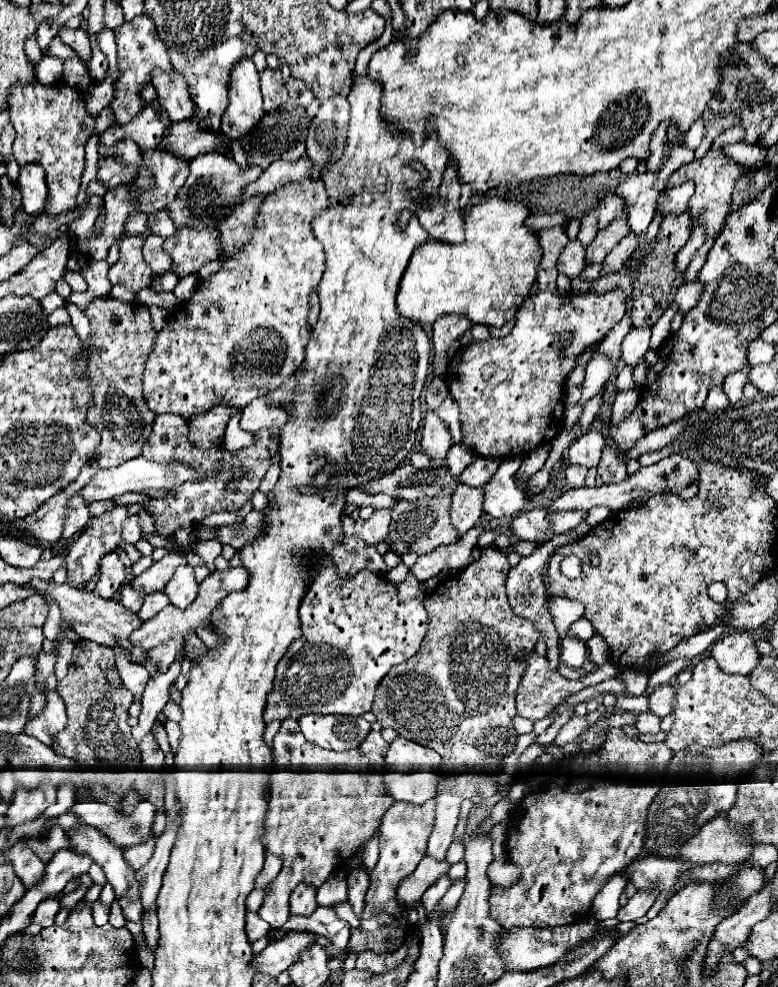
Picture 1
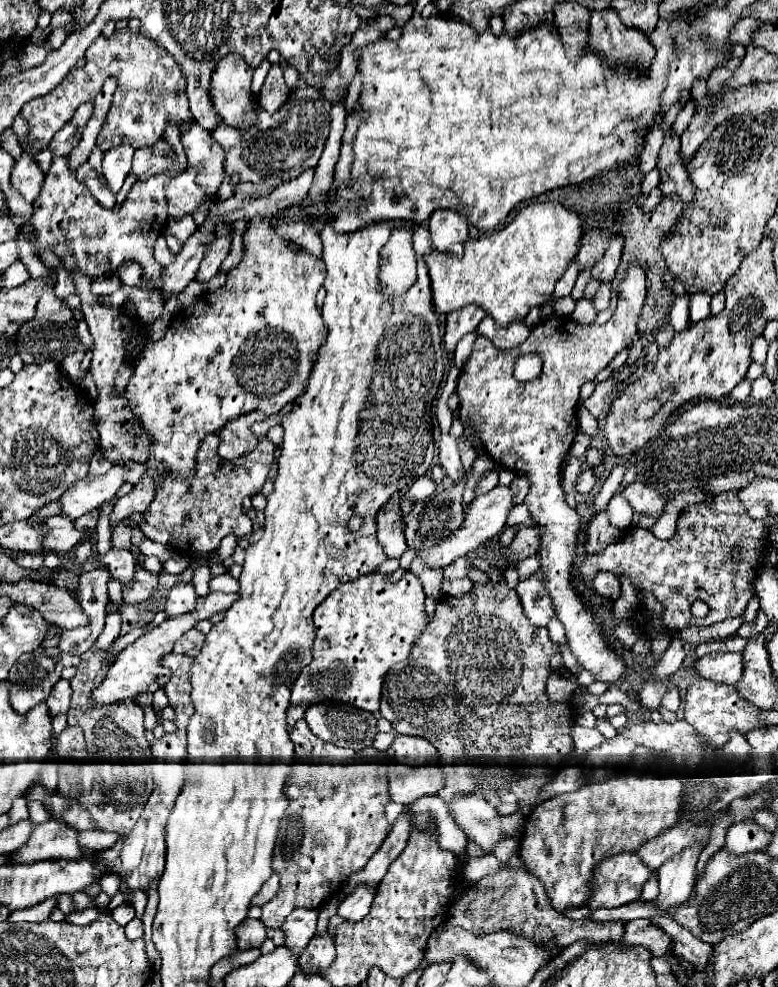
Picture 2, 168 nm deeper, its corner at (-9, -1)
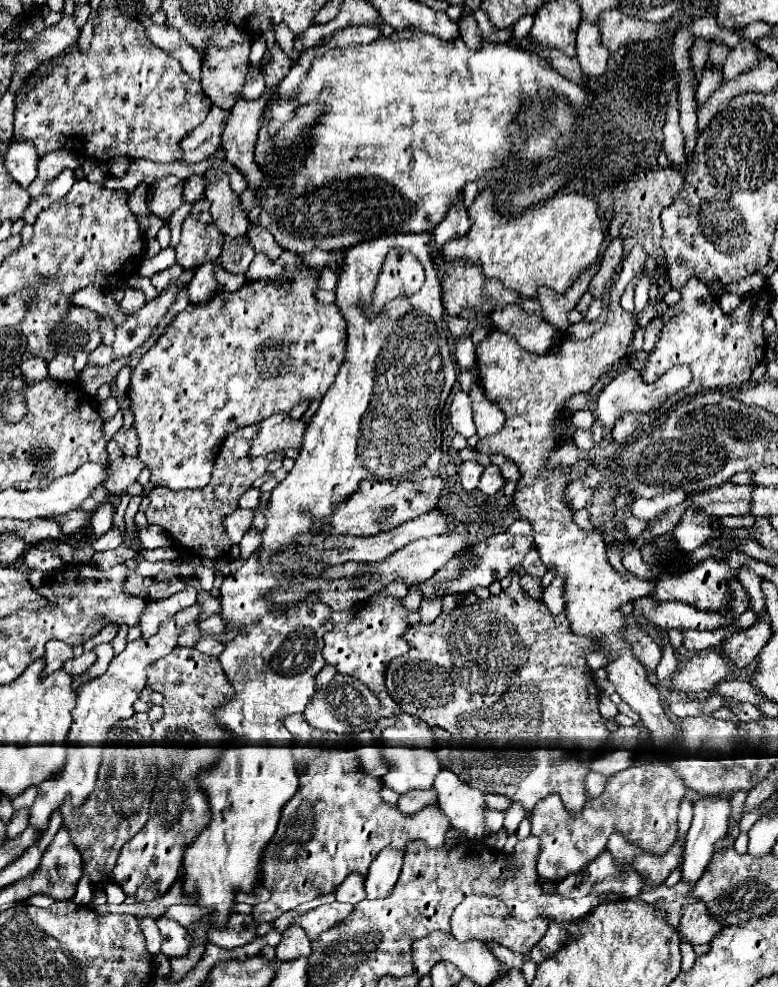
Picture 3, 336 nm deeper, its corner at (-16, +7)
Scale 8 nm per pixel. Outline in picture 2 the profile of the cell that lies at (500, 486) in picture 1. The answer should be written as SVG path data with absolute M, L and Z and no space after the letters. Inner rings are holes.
M493 488L491 492L487 492L485 496L477 496L469 508L467 508L467 514L465 514L465 520L461 524L459 530L455 530L449 538L445 538L441 544L437 546L431 546L429 550L415 550L415 556L421 558L429 568L445 568L449 564L453 564L457 558L461 556L467 556L469 552L477 550L481 544L489 542L491 538L495 538L503 526L505 526L505 518L509 514L509 510L513 508L511 504L511 498L513 498L513 492L509 488Z

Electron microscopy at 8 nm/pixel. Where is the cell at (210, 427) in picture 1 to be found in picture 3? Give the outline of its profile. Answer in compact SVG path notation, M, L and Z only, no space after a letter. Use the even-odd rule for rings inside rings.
M278 412L264 418L258 424L258 434L250 444L250 456L266 456L272 450L286 450L286 448L300 448L302 434L306 422L292 420L288 414Z

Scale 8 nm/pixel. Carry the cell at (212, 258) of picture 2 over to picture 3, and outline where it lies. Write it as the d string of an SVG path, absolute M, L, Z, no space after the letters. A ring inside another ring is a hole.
M214 260L204 262L202 266L198 266L194 270L194 276L188 284L188 292L190 292L190 302L192 304L200 304L200 302L208 302L208 298L212 298L212 294L218 292L218 282L214 276Z

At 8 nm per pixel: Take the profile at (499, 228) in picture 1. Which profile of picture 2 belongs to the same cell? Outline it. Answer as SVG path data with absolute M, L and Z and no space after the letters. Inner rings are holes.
M545 202L521 208L519 214L499 230L469 238L461 258L431 252L425 256L425 262L431 276L435 312L447 314L467 304L477 304L493 316L499 326L525 320L533 306L543 306L553 294L557 280L579 252L581 236L583 226L575 212L559 202Z

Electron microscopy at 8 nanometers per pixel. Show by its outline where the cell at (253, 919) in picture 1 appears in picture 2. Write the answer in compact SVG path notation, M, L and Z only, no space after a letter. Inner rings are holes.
M247 918L247 922L241 922L237 928L237 948L239 950L249 950L249 948L259 948L265 940L265 924L253 918Z

